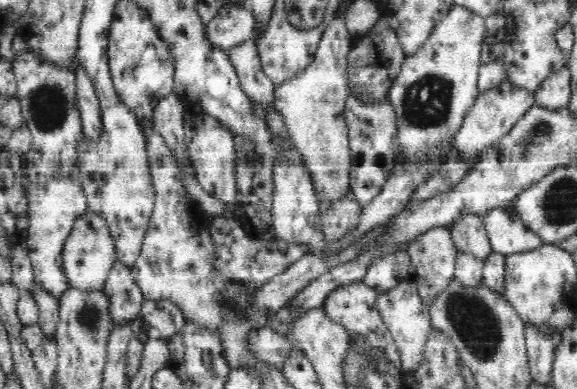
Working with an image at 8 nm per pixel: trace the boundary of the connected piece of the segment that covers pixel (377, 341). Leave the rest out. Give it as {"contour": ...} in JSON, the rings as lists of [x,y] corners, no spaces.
{"contour":[[[354,282],[350,286],[336,288],[332,294],[328,294],[322,304],[322,310],[326,311],[330,319],[340,323],[349,333],[357,333],[373,347],[384,349],[386,359],[390,359],[390,363],[394,363],[400,369],[401,361],[397,345],[394,343],[393,336],[390,334],[389,328],[386,327],[385,321],[382,320],[381,313],[378,312],[376,298],[378,298],[378,294],[373,288],[366,286],[363,282]]]}

